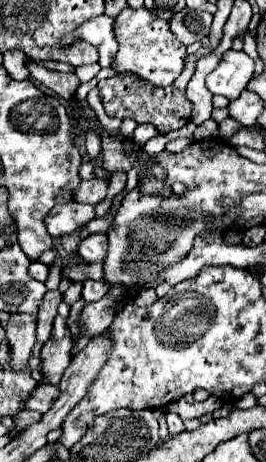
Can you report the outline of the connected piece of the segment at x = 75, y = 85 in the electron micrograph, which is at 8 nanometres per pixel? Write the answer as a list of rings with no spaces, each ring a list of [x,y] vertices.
[[[27,61],[27,69],[31,73],[33,79],[37,79],[39,83],[43,83],[45,87],[53,89],[57,95],[61,95],[63,99],[71,99],[75,97],[77,89],[79,89],[79,79],[75,73],[59,73],[59,71],[49,71],[45,67],[39,67],[33,61]]]

